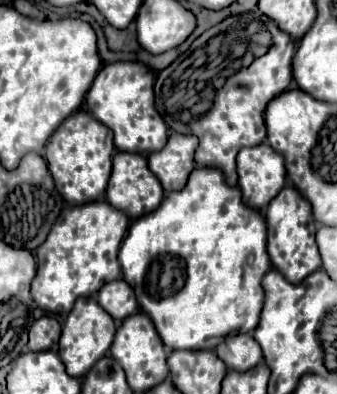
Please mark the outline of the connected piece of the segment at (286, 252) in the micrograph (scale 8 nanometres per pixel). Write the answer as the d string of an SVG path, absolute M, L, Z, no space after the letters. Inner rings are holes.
M285 187L279 191L279 195L267 205L265 209L267 219L267 253L277 271L285 275L289 283L301 283L307 275L317 271L321 267L321 257L315 243L315 223L311 215L311 203L293 187Z

